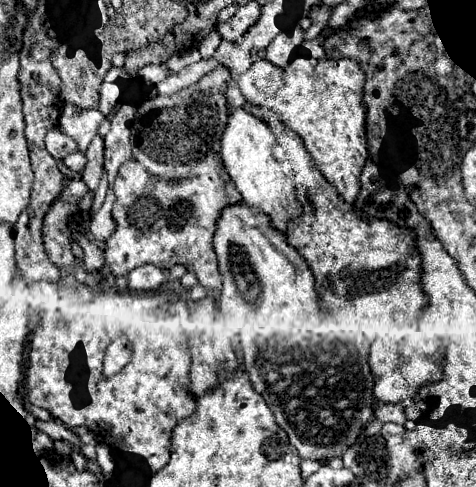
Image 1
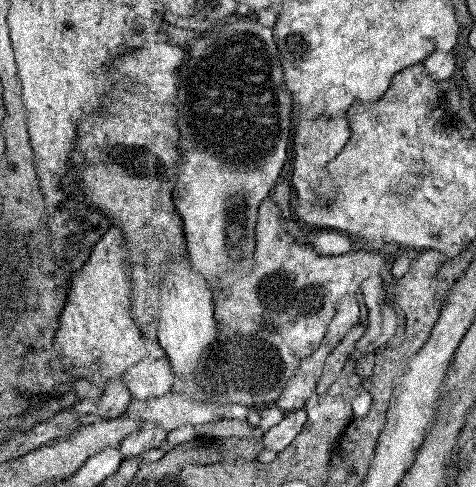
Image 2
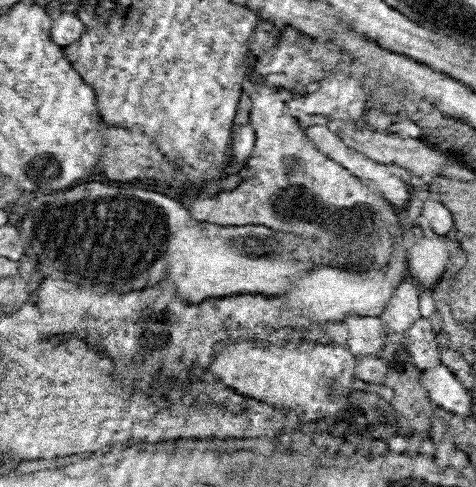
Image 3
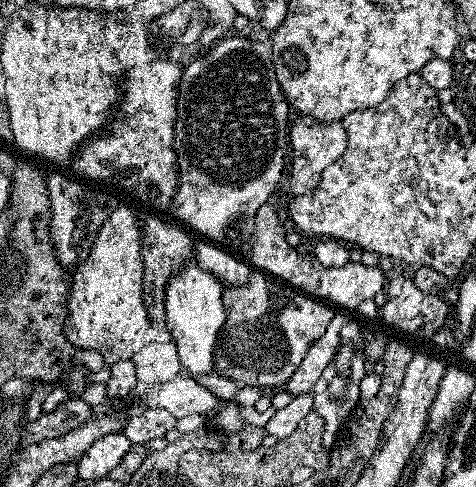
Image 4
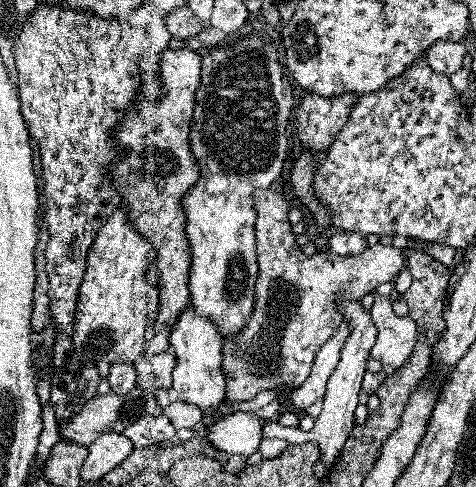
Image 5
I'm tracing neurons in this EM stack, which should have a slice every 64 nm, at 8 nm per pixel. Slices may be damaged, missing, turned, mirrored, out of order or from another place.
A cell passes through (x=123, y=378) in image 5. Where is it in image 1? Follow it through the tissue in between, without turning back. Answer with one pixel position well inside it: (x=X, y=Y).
(x=282, y=48)

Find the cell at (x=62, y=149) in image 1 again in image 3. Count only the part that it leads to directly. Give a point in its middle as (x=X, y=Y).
(x=408, y=128)

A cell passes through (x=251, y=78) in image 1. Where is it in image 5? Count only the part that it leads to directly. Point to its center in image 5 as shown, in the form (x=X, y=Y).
(x=154, y=371)

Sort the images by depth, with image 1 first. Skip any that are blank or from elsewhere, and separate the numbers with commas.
1, 2, 4, 3, 5

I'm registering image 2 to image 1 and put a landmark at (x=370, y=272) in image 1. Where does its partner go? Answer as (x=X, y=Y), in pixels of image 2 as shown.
(x=116, y=163)

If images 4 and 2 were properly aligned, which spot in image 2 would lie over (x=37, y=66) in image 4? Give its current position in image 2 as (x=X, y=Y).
(x=45, y=44)

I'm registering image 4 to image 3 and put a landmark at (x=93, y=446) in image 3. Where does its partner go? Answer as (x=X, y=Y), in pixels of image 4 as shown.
(x=19, y=131)

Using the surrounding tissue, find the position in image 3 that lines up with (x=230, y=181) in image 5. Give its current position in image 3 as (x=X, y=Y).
(x=175, y=248)

